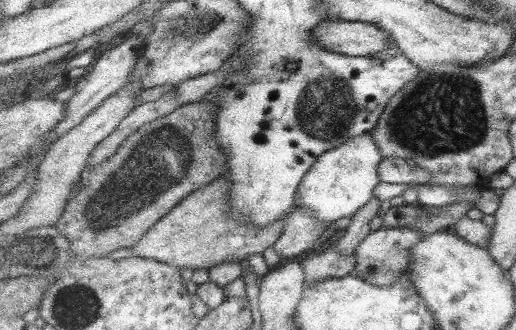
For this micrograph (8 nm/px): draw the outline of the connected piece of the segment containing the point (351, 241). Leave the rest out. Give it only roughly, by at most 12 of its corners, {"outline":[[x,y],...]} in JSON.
{"outline":[[376,197],[354,216],[336,244],[343,254],[355,254],[371,235],[372,220],[384,200]]}

